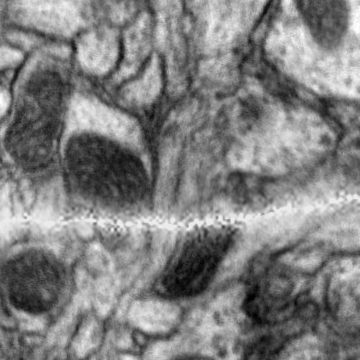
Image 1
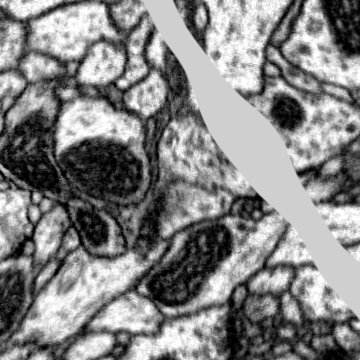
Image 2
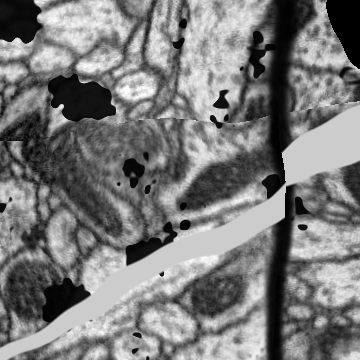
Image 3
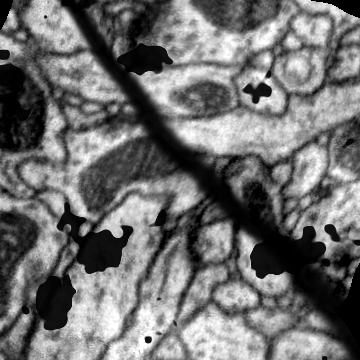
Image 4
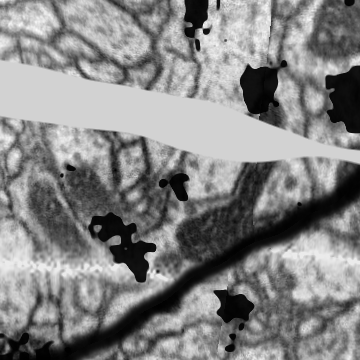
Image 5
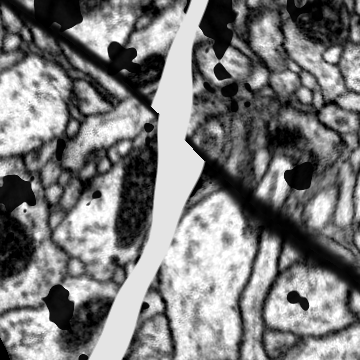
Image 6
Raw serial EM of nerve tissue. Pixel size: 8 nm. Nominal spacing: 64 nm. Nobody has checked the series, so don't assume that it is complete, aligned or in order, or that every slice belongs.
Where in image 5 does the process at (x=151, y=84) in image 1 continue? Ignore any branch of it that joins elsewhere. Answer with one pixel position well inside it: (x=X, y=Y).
(x=131, y=161)

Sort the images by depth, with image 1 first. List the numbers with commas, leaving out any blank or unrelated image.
1, 2, 3, 4, 5, 6

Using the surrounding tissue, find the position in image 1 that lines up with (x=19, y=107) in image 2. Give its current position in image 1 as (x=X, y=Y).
(x=24, y=78)

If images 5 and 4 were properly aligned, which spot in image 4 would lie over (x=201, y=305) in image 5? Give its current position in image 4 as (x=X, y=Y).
(x=164, y=82)

